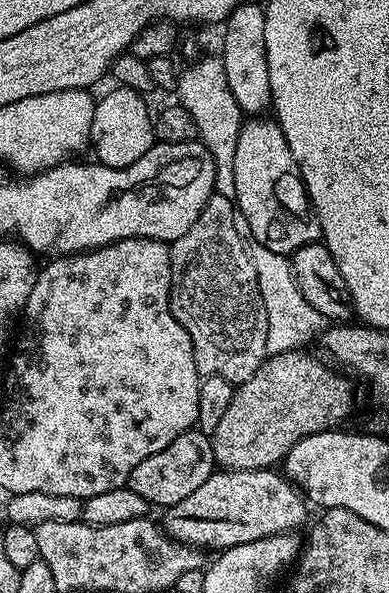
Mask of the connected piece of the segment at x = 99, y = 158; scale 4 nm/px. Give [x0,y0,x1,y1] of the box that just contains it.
[90,86,155,168]

